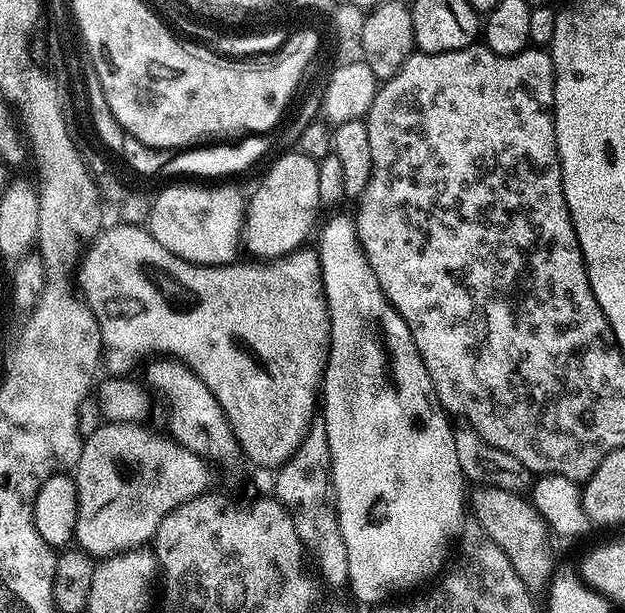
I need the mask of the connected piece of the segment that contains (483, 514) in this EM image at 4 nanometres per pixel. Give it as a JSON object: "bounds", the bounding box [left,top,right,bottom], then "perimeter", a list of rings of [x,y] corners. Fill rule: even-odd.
{"bounds":[470,486,554,591],"perimeter":[[[489,486],[477,488],[473,497],[470,497],[470,511],[473,511],[475,522],[485,534],[494,542],[502,547],[503,553],[510,559],[511,566],[515,573],[522,579],[524,586],[530,591],[542,590],[551,582],[554,569],[554,555],[550,547],[551,532],[548,525],[537,514],[537,509],[533,507],[531,500],[522,496],[519,492],[502,490]]]}

